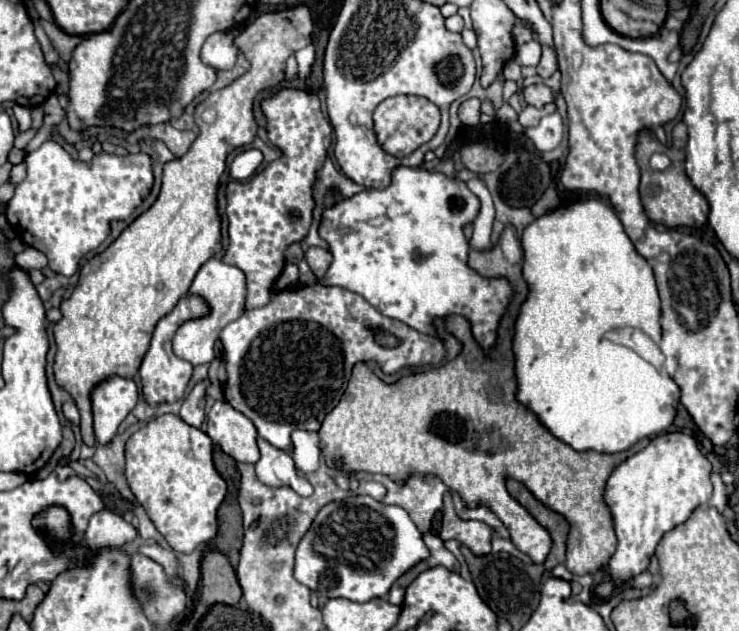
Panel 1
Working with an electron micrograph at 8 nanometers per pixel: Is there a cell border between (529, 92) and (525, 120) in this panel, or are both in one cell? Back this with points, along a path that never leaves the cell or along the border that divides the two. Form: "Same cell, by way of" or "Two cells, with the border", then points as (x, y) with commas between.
Two cells, with the border (527, 105), (542, 108), (542, 106), (545, 106), (546, 104), (549, 104), (550, 102), (554, 101)

